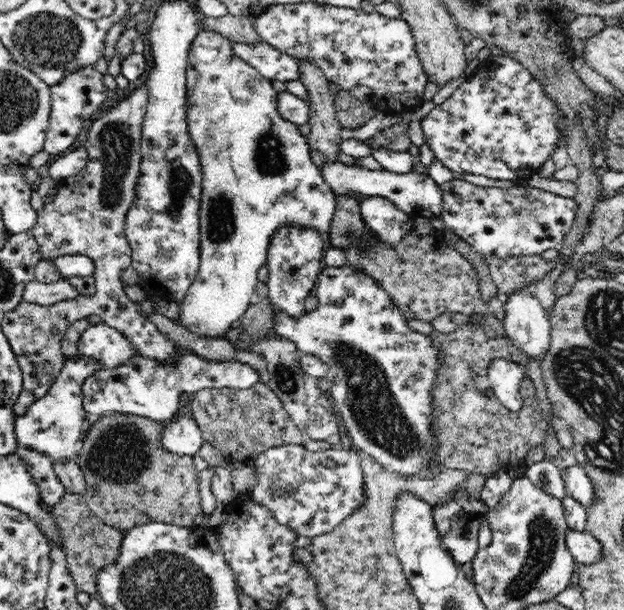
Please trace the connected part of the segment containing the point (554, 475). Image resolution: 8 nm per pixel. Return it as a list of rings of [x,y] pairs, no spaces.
[[[544,459],[526,468],[525,476],[529,478],[537,489],[549,495],[566,496],[566,487],[562,478],[562,470],[556,462]]]

